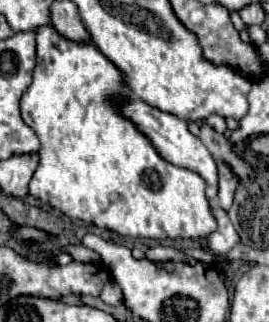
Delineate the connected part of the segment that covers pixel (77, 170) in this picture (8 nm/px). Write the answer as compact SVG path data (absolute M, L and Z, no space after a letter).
M52 27L36 29L36 41L38 41L38 59L36 59L36 69L34 69L34 75L32 75L32 85L26 89L26 93L22 95L22 101L20 101L22 119L38 135L40 145L42 145L40 147L40 165L38 165L38 169L36 169L32 181L30 181L30 195L40 199L42 203L52 205L54 209L62 211L64 215L68 215L72 219L82 219L86 223L94 223L96 227L114 231L114 233L124 235L124 237L158 239L158 241L162 241L162 239L202 239L202 237L210 235L212 231L216 231L216 219L210 211L208 197L204 195L204 189L206 189L204 179L194 171L188 171L188 169L182 169L182 167L176 167L176 165L164 161L158 155L158 151L152 147L152 143L140 131L136 131L136 127L130 121L120 117L116 97L118 95L128 95L128 87L122 79L122 73L92 43L68 41L66 37L58 35L58 31L52 29Z

